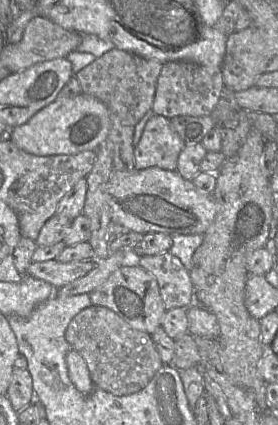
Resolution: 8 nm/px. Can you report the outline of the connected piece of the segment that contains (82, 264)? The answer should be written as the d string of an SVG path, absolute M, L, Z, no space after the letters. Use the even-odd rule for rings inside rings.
M57 259L31 262L26 274L44 280L56 289L86 275L95 266L94 260L63 263Z

